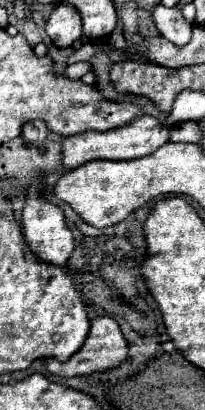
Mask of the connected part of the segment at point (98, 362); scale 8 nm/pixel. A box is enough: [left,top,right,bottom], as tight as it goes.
[46,317,128,377]

